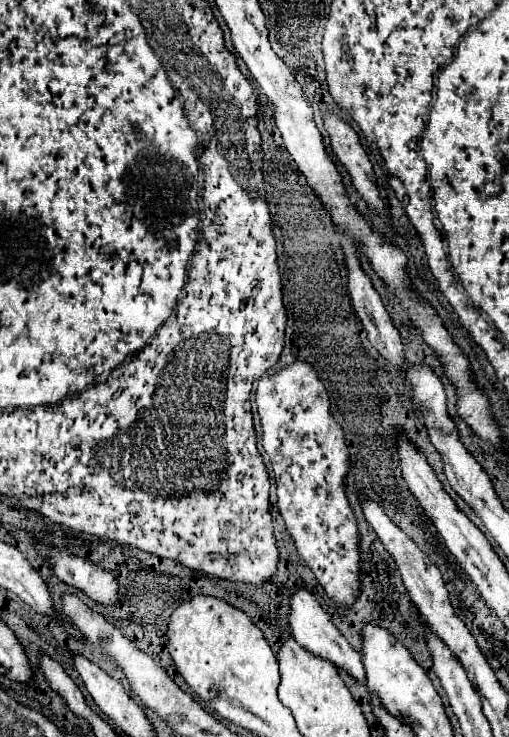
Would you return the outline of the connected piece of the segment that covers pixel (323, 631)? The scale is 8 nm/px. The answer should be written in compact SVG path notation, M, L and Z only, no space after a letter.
M305 588L297 590L291 596L291 628L293 628L293 636L297 640L297 644L301 644L301 648L305 648L309 654L329 660L333 662L337 668L345 670L353 680L357 682L365 682L365 668L363 668L363 658L359 652L355 652L349 642L343 638L343 634L335 628L335 624L331 622L331 618L327 616L327 612L321 608L321 604L313 598L311 592L307 592Z

